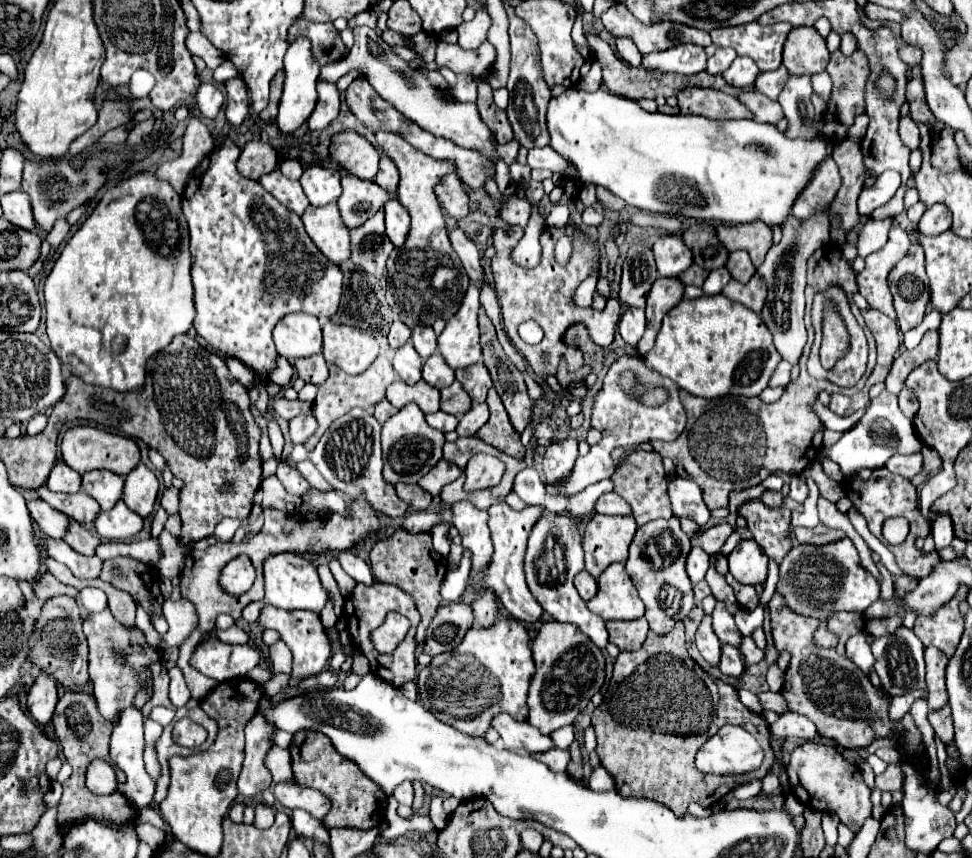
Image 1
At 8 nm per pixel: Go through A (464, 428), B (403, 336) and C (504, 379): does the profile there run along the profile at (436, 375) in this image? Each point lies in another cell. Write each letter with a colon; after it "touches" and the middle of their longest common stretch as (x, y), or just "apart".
A: apart
B: apart
C: apart

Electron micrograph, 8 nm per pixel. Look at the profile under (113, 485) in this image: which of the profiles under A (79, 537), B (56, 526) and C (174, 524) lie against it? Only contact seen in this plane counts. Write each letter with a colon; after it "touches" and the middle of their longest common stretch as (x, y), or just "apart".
A: apart
B: apart
C: apart

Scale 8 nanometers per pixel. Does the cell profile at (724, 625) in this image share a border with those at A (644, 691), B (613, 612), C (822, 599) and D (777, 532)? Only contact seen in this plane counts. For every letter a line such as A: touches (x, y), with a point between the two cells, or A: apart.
A: apart
B: apart
C: apart
D: apart

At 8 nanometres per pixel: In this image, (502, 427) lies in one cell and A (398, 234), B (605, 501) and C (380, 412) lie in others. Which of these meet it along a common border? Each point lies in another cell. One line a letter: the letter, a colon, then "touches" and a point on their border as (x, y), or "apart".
A: apart
B: apart
C: apart

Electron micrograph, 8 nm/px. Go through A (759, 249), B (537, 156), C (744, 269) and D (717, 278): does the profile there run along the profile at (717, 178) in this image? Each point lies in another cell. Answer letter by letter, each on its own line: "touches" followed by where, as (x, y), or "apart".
A: touches (746, 223)
B: touches (558, 154)
C: apart
D: apart

